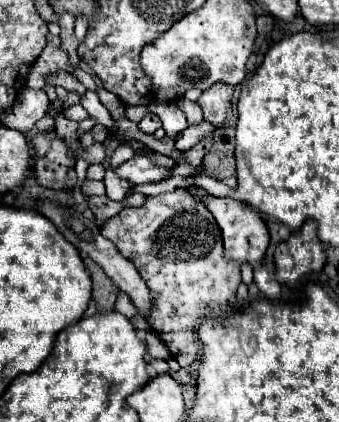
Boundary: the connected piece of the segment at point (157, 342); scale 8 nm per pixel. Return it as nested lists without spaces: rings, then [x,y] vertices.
[[[152,330],[142,332],[140,336],[142,336],[142,340],[146,342],[148,354],[150,354],[152,358],[158,358],[158,360],[168,360],[168,358],[170,358],[170,350],[166,348],[166,344],[162,344],[162,340],[160,340]]]

